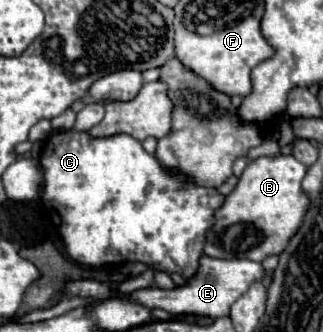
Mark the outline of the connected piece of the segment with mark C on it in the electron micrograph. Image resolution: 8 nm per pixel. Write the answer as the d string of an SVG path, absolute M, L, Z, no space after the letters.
M59 131L53 133L43 149L41 155L41 169L43 169L43 177L45 177L45 187L43 187L43 195L41 201L45 205L45 209L55 209L59 213L59 233L63 237L63 245L65 251L69 253L71 259L75 259L81 265L91 265L91 267L99 267L109 263L109 259L115 255L115 259L125 259L125 261L143 261L155 269L161 269L165 273L179 273L181 277L193 277L199 265L199 257L203 255L203 241L205 241L205 233L207 229L213 225L213 213L215 209L223 203L223 195L217 193L217 189L205 189L205 187L197 187L189 181L185 181L181 175L177 173L167 173L153 155L145 153L145 149L141 147L141 143L129 135L113 135L113 137L91 137L87 131Z

